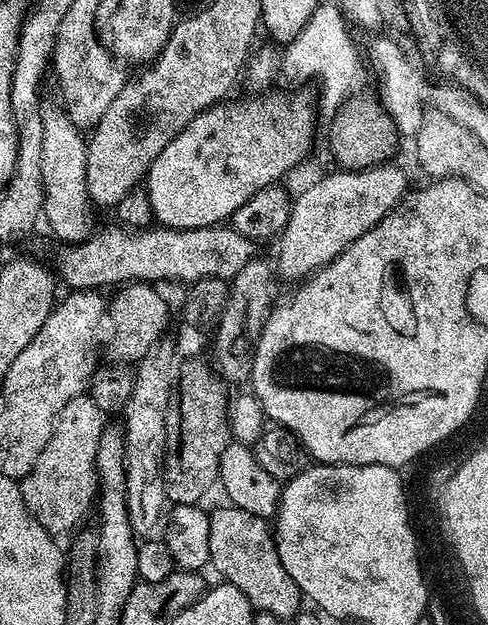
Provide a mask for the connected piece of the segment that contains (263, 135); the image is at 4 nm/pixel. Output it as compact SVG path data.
M263 91L258 95L251 95L255 97L247 97L244 101L231 101L232 99L224 100L222 103L218 105L211 105L204 111L201 115L197 115L187 126L184 127L183 130L180 131L176 137L169 143L169 147L165 147L165 151L161 151L161 155L157 155L157 160L159 160L159 216L156 217L155 221L158 222L160 226L164 229L200 229L201 227L209 227L210 225L221 225L224 224L229 218L234 215L237 211L237 207L241 207L246 201L249 199L253 199L253 195L257 195L257 191L261 191L262 189L270 189L276 183L282 182L279 181L283 176L286 175L290 169L295 169L299 164L302 163L303 160L307 157L307 152L311 149L311 144L315 141L315 113L317 114L316 106L313 104L312 98L311 101L306 97L303 93L295 93L292 97L286 97L283 93L271 93L275 91Z

